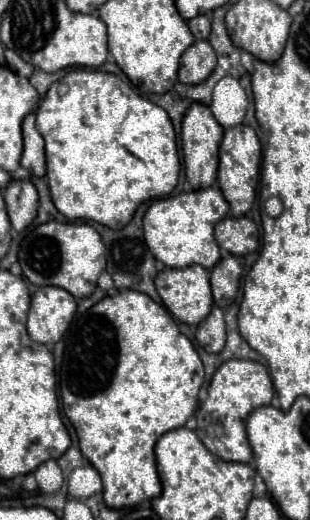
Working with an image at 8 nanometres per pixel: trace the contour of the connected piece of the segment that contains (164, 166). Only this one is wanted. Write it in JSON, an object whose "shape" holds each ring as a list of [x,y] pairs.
{"shape":[[[72,68],[62,77],[62,95],[54,83],[36,111],[36,129],[46,141],[46,179],[56,209],[66,219],[86,219],[110,229],[126,227],[140,203],[170,195],[178,185],[180,159],[176,133],[168,113],[152,101],[134,95],[132,87],[112,73]]]}

